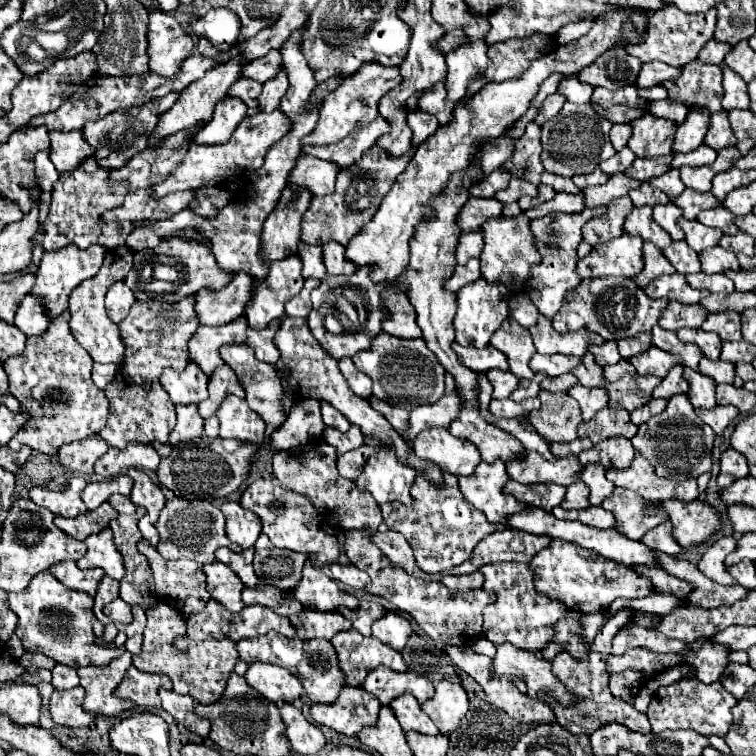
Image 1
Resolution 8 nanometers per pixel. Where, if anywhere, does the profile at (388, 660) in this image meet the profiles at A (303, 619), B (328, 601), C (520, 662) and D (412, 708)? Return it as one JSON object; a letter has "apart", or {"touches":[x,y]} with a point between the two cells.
{"A":{"touches":[340,631]},"B":"apart","C":"apart","D":"apart"}

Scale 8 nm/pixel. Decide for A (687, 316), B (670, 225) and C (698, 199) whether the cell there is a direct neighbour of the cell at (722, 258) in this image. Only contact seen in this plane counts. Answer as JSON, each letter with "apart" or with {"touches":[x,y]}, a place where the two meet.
{"A":"apart","B":"apart","C":"apart"}

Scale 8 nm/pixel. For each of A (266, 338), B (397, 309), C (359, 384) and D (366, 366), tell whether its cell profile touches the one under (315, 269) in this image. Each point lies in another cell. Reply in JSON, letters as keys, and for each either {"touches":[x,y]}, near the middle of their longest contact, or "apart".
{"A":"apart","B":"apart","C":"apart","D":"apart"}

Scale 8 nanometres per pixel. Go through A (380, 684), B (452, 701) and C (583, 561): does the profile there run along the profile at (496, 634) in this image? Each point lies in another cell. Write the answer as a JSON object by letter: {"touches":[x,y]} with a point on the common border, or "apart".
{"A":"apart","B":"apart","C":{"touches":[540,591]}}

